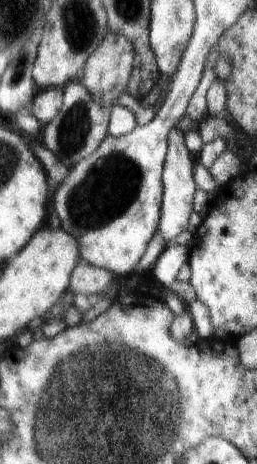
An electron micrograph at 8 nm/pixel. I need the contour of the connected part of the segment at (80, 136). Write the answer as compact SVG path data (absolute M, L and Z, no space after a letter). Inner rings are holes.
M72 81L63 88L63 104L58 115L45 125L42 143L54 157L65 165L71 166L96 151L108 134L109 117L113 105L98 105L88 89L80 81Z

